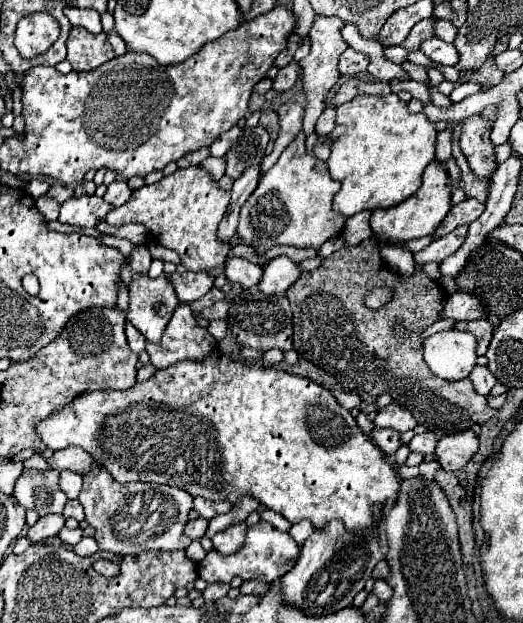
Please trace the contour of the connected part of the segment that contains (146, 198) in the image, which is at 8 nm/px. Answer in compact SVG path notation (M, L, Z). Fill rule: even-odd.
M191 166L163 176L155 184L145 184L143 188L133 190L131 198L123 206L113 208L105 222L111 226L129 222L147 226L159 244L175 250L181 256L187 270L203 272L223 264L229 252L229 244L217 240L217 226L227 210L229 198L231 194L219 190L217 182L211 180L201 166Z

